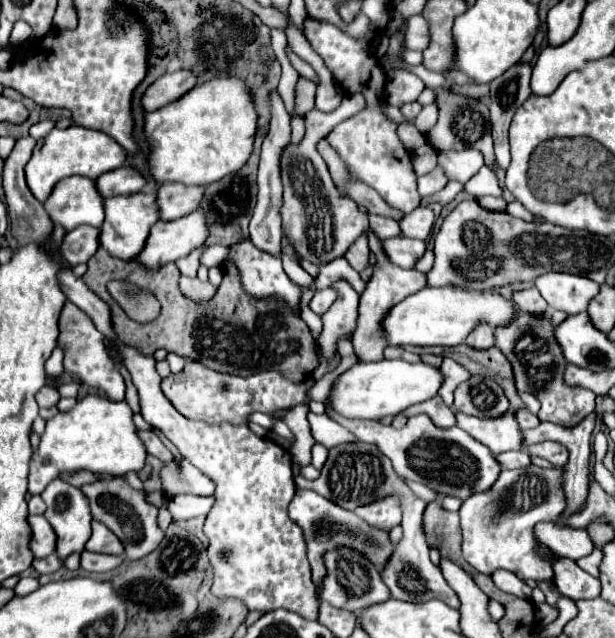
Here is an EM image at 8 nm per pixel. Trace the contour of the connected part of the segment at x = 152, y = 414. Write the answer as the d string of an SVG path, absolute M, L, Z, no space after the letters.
M59 269L57 279L59 279L59 287L65 293L65 297L71 303L75 303L81 311L85 311L91 317L91 321L95 323L95 327L101 333L105 333L105 337L111 339L111 345L120 354L120 363L123 363L131 371L131 379L133 379L133 385L137 387L143 419L149 425L161 429L165 433L165 437L179 449L179 453L183 457L187 457L203 475L207 475L215 483L215 495L213 495L215 505L209 511L205 525L203 525L203 531L209 539L207 555L209 555L209 563L213 567L211 593L221 599L229 599L229 597L239 599L247 605L249 611L267 613L271 609L283 607L283 609L299 613L305 619L317 619L319 601L315 597L315 585L311 581L311 565L307 559L307 543L303 539L303 529L299 529L299 525L295 525L287 515L287 507L295 495L289 451L285 451L281 445L277 445L269 437L257 437L255 433L249 431L247 425L239 425L239 427L235 427L233 423L209 425L209 423L193 421L193 419L179 415L179 411L175 411L175 407L171 405L171 401L165 399L165 395L159 387L161 377L155 371L155 359L133 351L133 347L121 347L119 343L113 341L115 337L111 335L107 303L101 301L95 293L91 293L87 289L87 285L79 277L73 275L71 269Z

